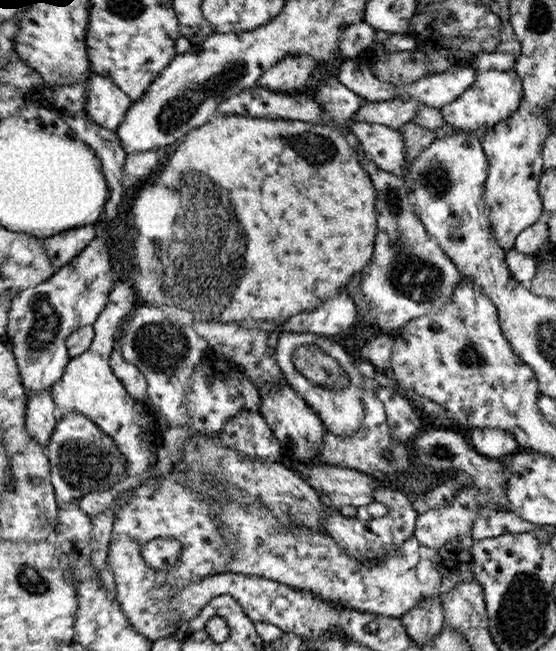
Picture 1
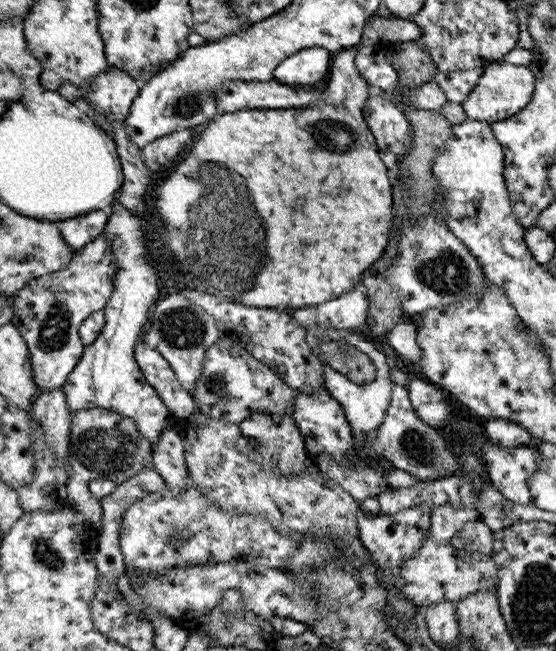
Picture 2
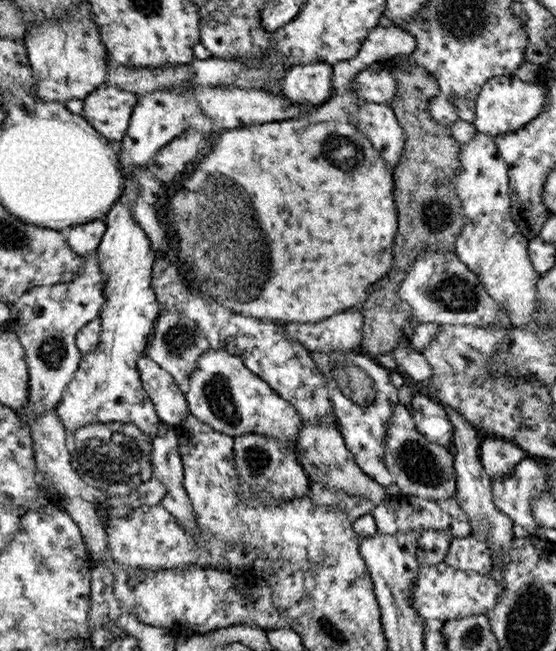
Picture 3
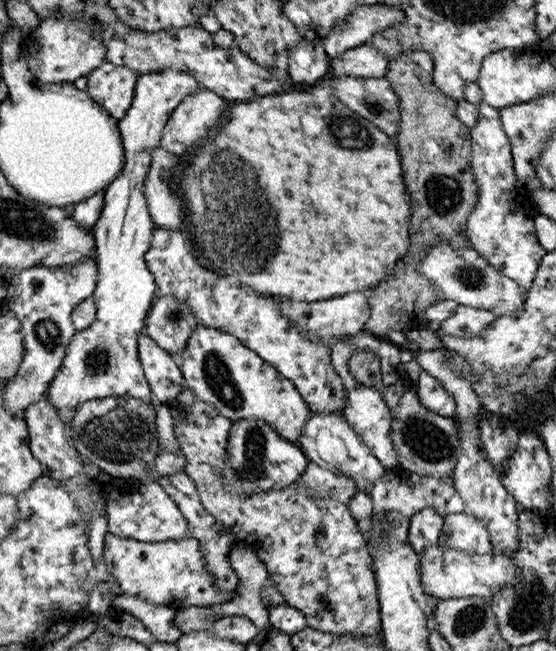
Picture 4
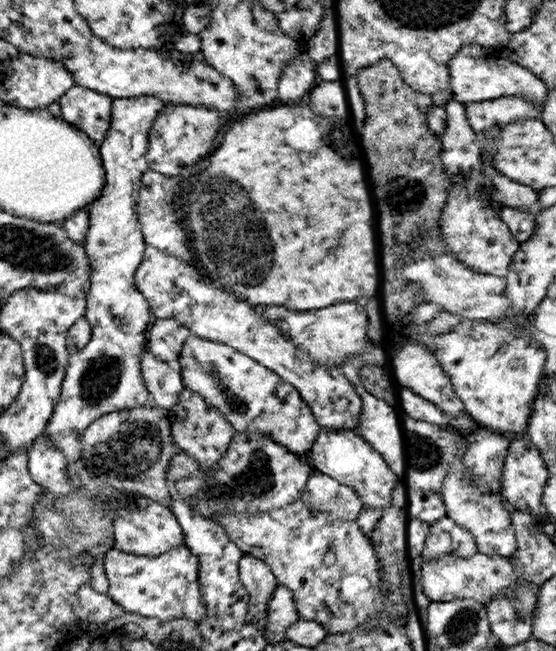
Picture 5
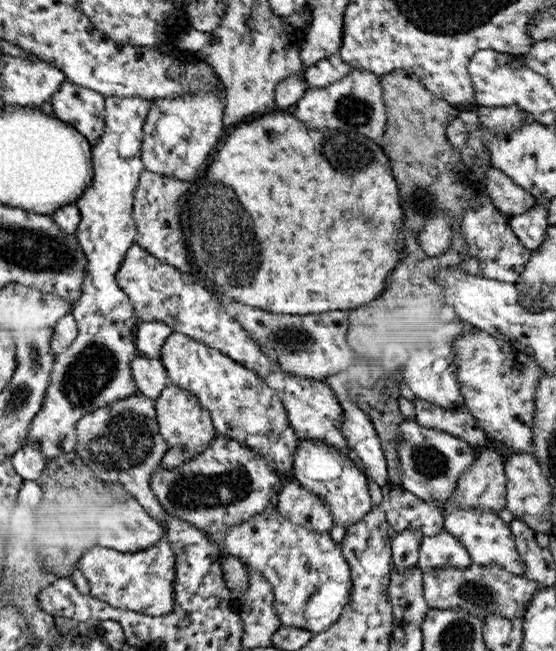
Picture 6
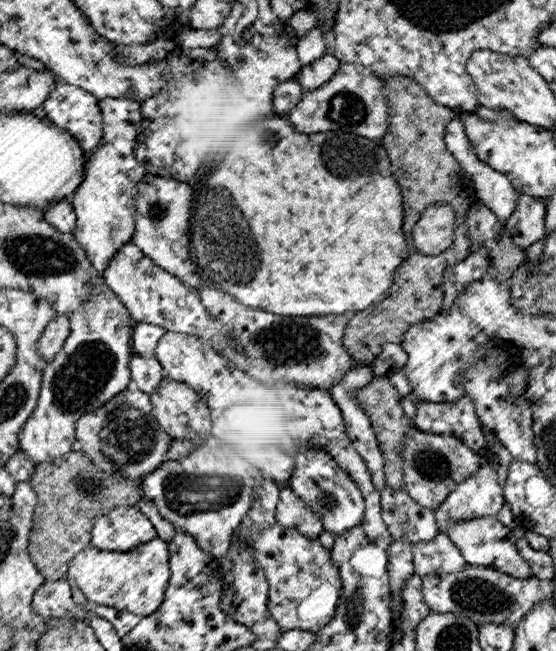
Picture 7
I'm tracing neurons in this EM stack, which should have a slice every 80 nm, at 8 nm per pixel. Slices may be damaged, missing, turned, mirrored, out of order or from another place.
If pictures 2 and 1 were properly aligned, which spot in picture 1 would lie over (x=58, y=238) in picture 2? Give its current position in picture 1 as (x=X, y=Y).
(x=42, y=254)

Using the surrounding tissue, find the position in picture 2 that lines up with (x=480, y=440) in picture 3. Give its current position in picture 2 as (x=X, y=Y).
(x=479, y=424)

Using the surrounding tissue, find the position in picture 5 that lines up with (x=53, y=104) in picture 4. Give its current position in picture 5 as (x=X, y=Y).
(x=34, y=126)

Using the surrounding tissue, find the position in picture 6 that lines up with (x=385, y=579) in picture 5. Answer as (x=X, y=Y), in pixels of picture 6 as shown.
(x=366, y=585)

